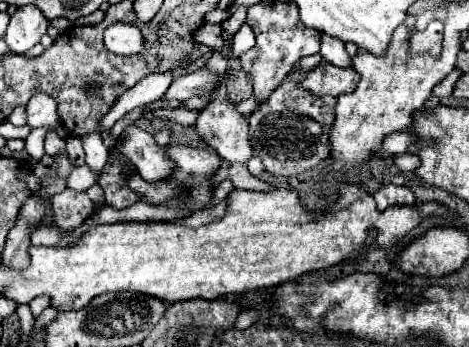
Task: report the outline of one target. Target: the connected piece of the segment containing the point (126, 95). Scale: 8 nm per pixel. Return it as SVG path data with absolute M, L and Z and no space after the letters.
M172 73L146 75L142 81L138 81L134 87L130 87L128 91L124 91L124 93L118 97L116 105L108 111L108 113L114 113L114 119L112 119L112 115L104 115L102 121L100 121L100 129L110 129L110 127L112 127L118 119L122 119L128 111L158 101L158 99L166 93L166 89L168 89L168 85L170 85L172 79L174 79Z

